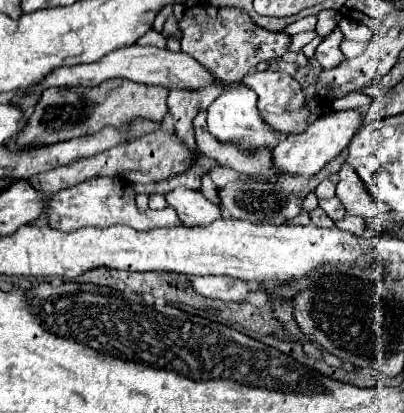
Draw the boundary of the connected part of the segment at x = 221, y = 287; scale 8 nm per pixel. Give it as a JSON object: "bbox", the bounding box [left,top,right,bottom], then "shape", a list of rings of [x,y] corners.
{"bbox":[190,277,252,303],"shape":[[[190,277],[190,283],[204,297],[234,303],[244,303],[248,293],[252,291],[248,281],[240,281],[234,277]]]}

